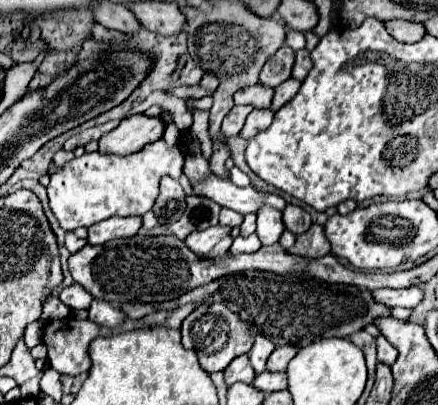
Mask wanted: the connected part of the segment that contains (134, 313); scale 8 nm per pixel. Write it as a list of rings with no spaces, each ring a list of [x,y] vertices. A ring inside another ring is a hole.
[[[121,304],[119,308],[121,308],[131,320],[141,320],[141,318],[145,318],[147,314],[157,312],[157,308],[151,306],[151,304]]]

